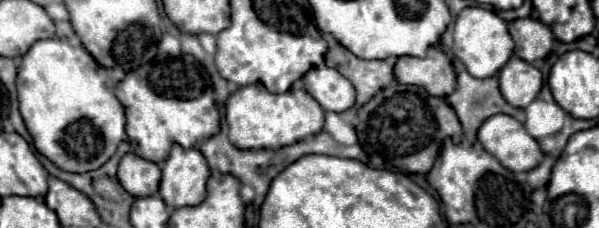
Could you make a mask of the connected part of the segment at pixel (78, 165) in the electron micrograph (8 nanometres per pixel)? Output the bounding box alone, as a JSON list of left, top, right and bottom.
[16,38,126,172]

